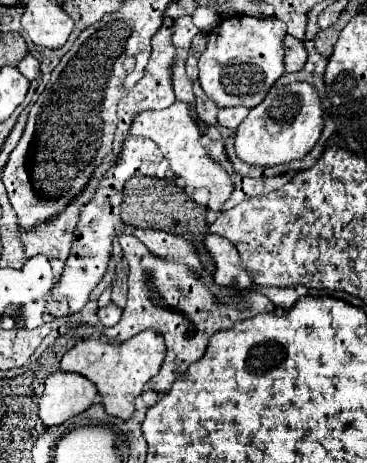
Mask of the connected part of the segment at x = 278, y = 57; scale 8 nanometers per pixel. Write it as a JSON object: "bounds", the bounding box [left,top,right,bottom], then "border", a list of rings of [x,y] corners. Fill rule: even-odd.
{"bounds":[198,16,286,108],"border":[[[232,16],[222,20],[208,32],[208,46],[198,60],[200,84],[206,96],[220,108],[240,104],[246,108],[258,106],[284,72],[284,36],[286,24],[278,18]]]}

